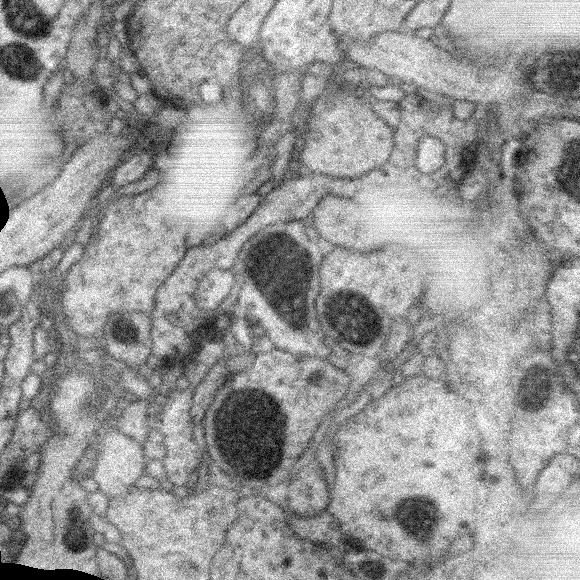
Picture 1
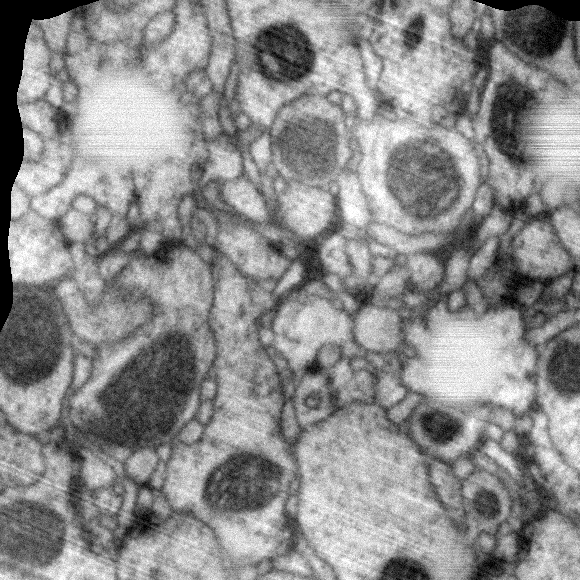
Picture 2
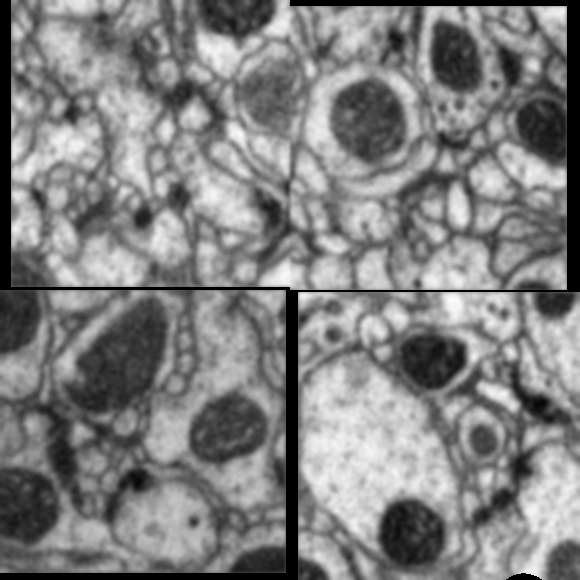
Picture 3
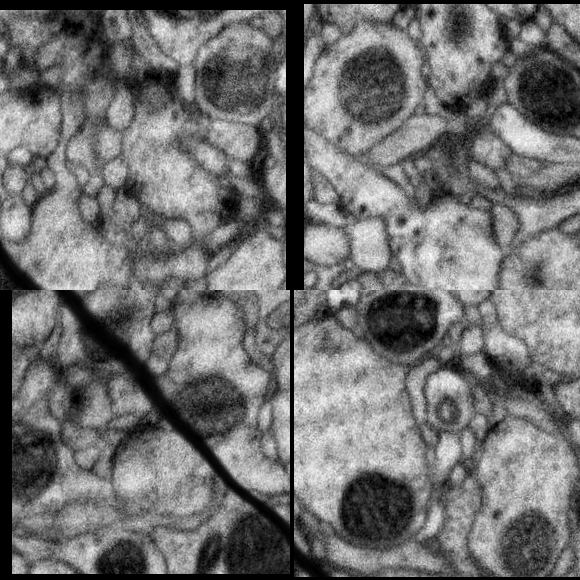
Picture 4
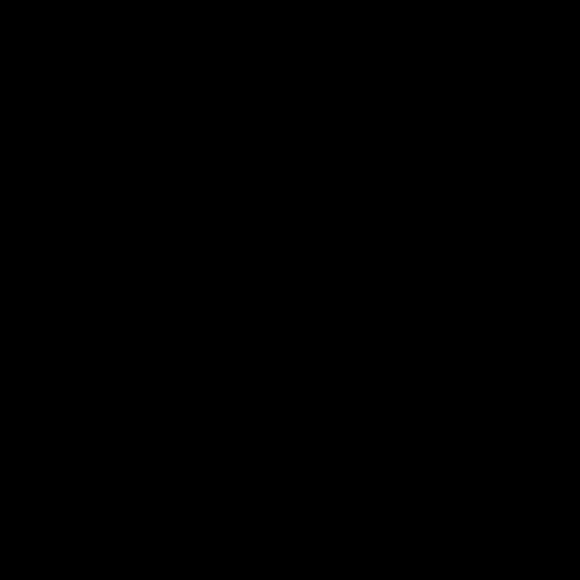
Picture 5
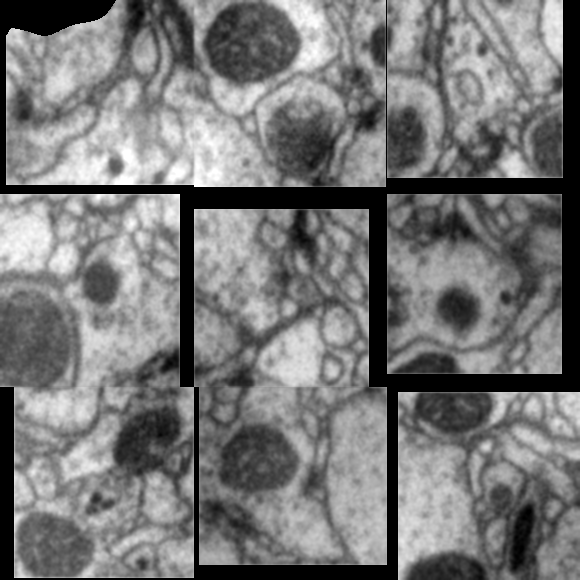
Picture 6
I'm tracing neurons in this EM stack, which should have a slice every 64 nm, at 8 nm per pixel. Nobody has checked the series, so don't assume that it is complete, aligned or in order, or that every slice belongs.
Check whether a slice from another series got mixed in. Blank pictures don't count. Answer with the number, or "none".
1

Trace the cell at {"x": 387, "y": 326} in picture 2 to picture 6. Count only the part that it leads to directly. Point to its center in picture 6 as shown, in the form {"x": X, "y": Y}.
{"x": 340, "y": 328}

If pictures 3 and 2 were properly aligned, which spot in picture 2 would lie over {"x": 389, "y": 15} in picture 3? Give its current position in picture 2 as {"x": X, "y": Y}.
{"x": 456, "y": 72}

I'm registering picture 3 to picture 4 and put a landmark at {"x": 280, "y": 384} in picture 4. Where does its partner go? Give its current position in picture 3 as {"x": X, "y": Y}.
{"x": 309, "y": 417}

